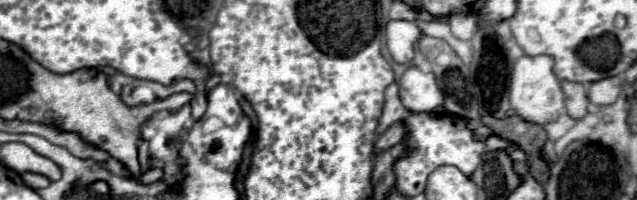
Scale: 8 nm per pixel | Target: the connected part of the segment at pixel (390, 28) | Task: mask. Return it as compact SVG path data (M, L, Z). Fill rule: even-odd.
M389 20L387 22L387 50L399 64L409 64L413 58L413 46L421 38L421 30L409 20Z

